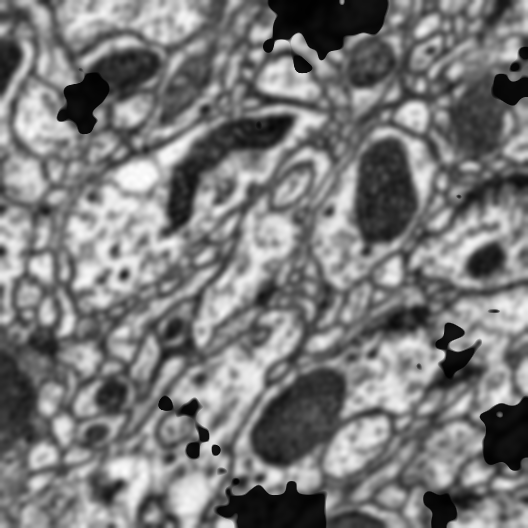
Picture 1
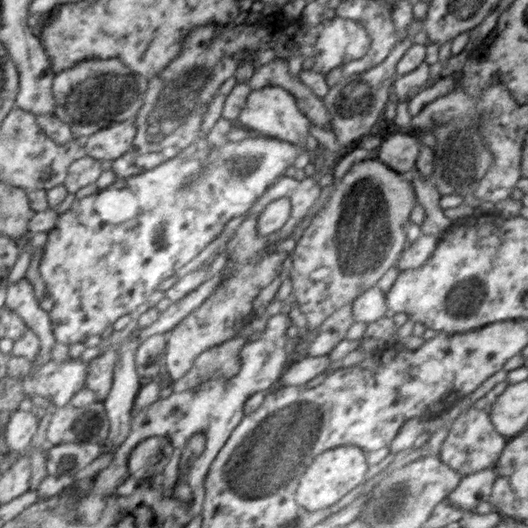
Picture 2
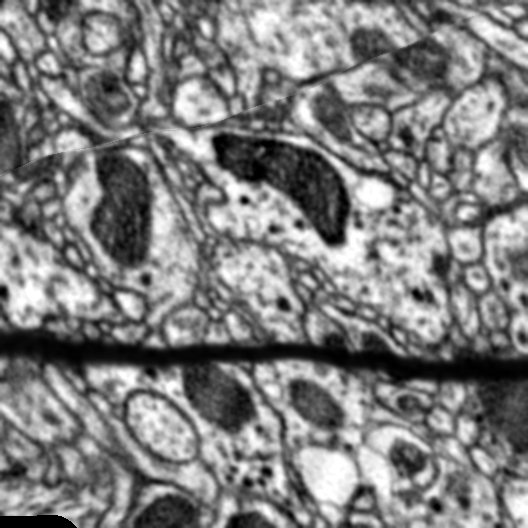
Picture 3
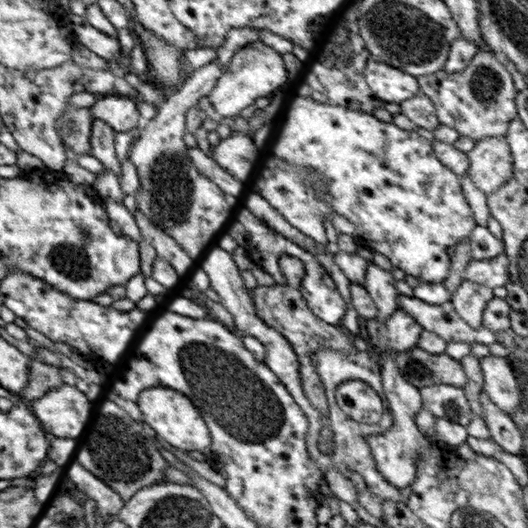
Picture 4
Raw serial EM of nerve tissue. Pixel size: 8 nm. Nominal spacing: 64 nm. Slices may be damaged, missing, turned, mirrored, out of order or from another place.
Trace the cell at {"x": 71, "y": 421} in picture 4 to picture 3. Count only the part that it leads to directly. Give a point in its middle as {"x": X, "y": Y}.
{"x": 241, "y": 435}

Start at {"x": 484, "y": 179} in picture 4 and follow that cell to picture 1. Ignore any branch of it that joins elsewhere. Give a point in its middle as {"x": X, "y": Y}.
{"x": 21, "y": 176}

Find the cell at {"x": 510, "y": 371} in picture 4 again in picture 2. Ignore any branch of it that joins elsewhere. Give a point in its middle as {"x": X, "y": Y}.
{"x": 20, "y": 429}

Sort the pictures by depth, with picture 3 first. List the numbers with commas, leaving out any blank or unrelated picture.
3, 1, 2, 4

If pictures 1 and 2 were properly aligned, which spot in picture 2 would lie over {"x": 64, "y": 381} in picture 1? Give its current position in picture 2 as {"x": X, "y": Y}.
{"x": 38, "y": 409}

